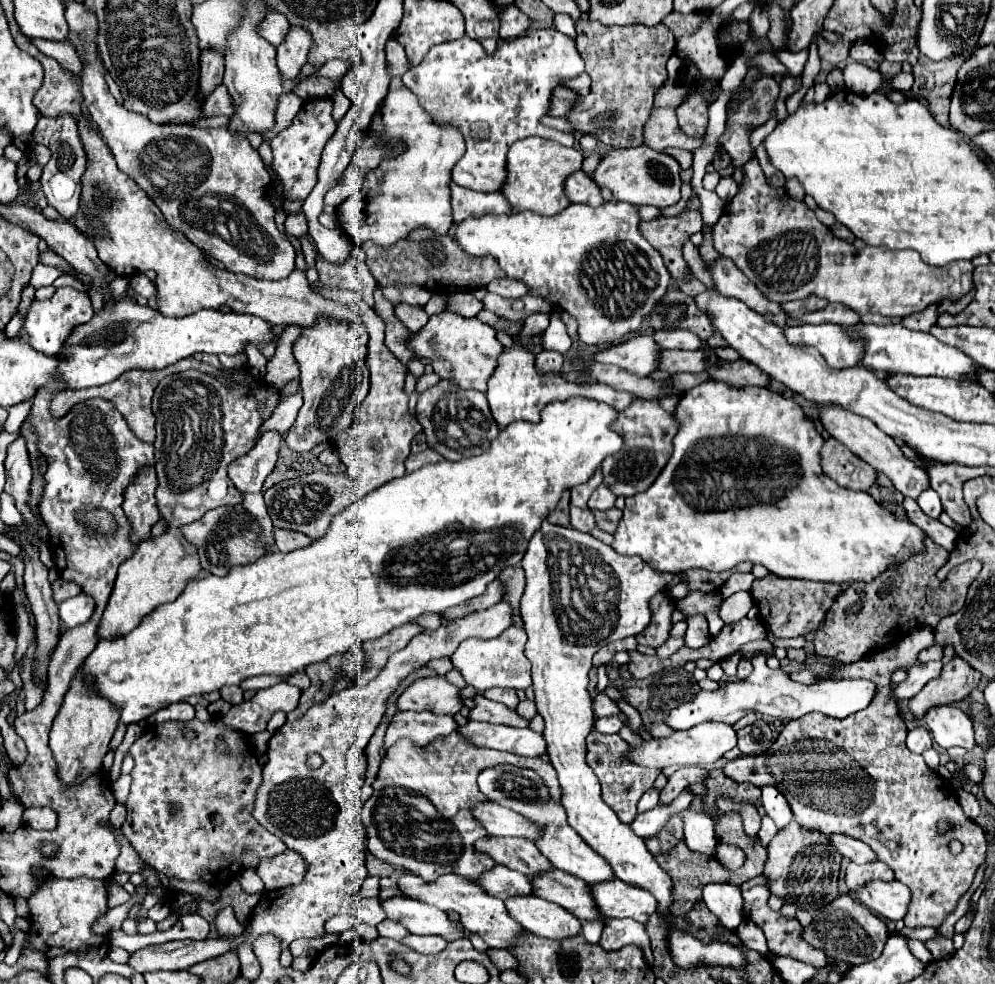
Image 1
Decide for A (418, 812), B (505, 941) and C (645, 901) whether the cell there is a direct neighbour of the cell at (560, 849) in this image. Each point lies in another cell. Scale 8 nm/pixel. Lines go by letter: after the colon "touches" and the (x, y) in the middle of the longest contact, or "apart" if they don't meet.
A: touches (518, 767)
B: apart
C: touches (602, 882)

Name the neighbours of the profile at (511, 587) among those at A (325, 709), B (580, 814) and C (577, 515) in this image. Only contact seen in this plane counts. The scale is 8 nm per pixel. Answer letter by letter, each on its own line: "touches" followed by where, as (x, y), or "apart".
A: touches (510, 609)
B: touches (521, 595)
C: apart

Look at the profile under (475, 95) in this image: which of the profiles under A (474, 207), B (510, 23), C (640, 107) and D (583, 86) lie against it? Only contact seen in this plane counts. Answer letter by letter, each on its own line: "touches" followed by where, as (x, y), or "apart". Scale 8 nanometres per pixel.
A: touches (474, 190)
B: touches (517, 37)
C: touches (581, 57)
D: touches (573, 77)

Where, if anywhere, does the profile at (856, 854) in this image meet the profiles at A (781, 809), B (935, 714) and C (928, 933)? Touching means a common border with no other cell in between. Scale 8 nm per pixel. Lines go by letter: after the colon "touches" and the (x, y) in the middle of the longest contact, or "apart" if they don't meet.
A: apart
B: apart
C: apart

